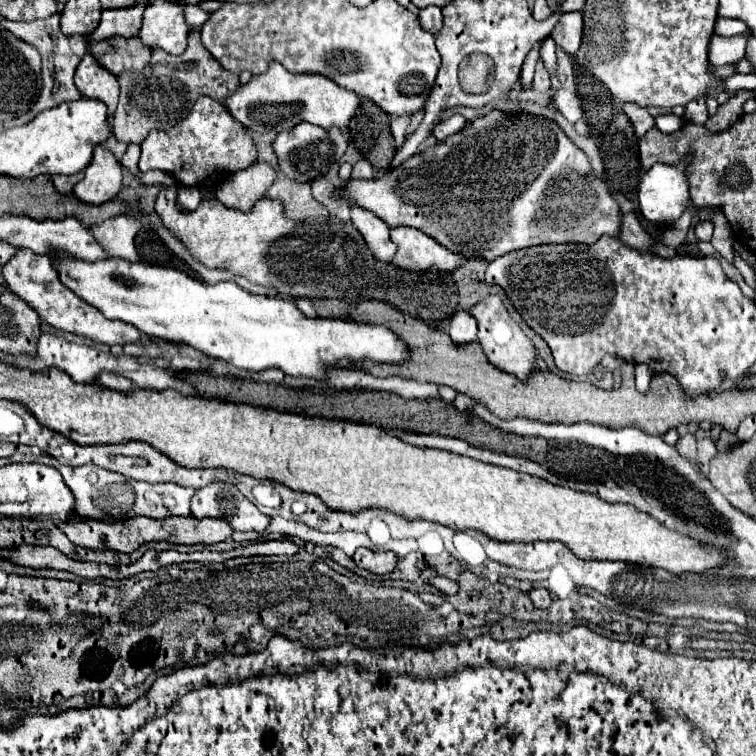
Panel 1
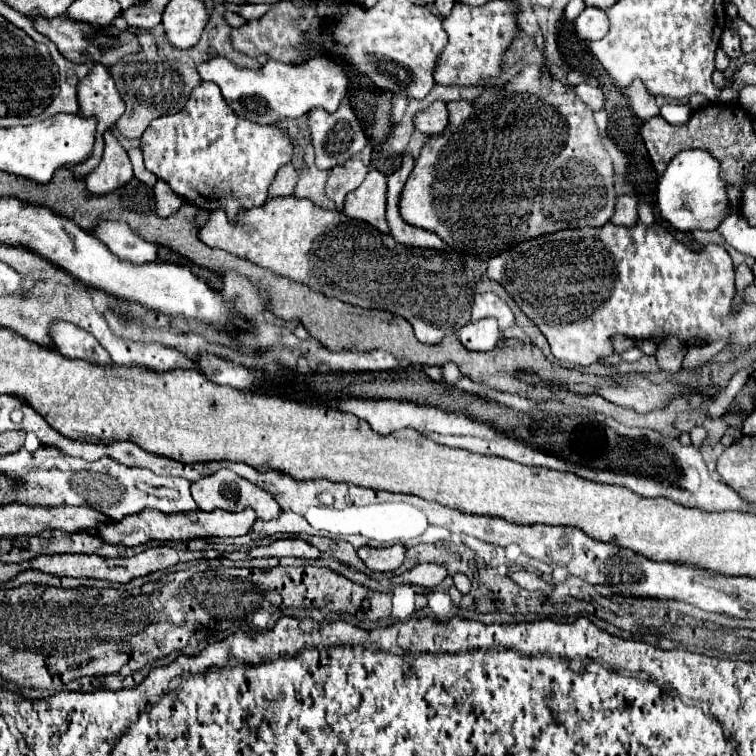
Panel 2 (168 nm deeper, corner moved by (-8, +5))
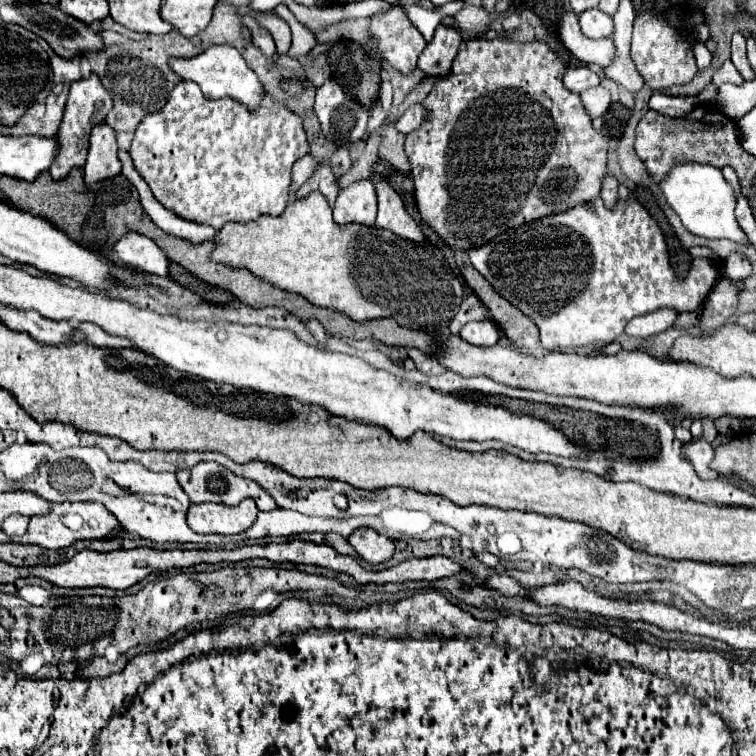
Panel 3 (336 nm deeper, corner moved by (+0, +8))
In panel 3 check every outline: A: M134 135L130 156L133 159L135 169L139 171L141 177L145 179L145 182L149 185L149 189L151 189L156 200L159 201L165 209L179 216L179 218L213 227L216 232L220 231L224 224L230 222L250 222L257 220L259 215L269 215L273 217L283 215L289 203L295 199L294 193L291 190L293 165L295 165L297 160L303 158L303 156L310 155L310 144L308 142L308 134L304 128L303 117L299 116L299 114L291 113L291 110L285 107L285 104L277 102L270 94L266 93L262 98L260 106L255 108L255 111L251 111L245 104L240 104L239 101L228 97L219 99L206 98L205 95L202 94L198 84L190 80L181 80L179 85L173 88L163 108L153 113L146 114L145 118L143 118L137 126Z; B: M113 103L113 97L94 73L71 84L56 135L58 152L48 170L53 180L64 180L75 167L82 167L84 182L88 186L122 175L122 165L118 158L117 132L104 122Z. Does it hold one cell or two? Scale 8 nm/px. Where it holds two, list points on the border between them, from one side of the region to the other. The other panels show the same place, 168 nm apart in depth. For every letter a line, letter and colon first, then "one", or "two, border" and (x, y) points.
A: one
B: two, border (103, 121), (100, 121), (89, 134), (88, 150), (83, 167)

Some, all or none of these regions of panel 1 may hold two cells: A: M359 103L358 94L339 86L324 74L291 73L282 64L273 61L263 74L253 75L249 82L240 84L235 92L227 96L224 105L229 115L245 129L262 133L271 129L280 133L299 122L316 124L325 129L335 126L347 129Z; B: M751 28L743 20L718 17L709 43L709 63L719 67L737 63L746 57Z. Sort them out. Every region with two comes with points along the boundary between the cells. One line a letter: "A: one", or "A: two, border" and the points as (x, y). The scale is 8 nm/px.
A: one
B: two, border (747, 27), (744, 32), (734, 36), (714, 35)

